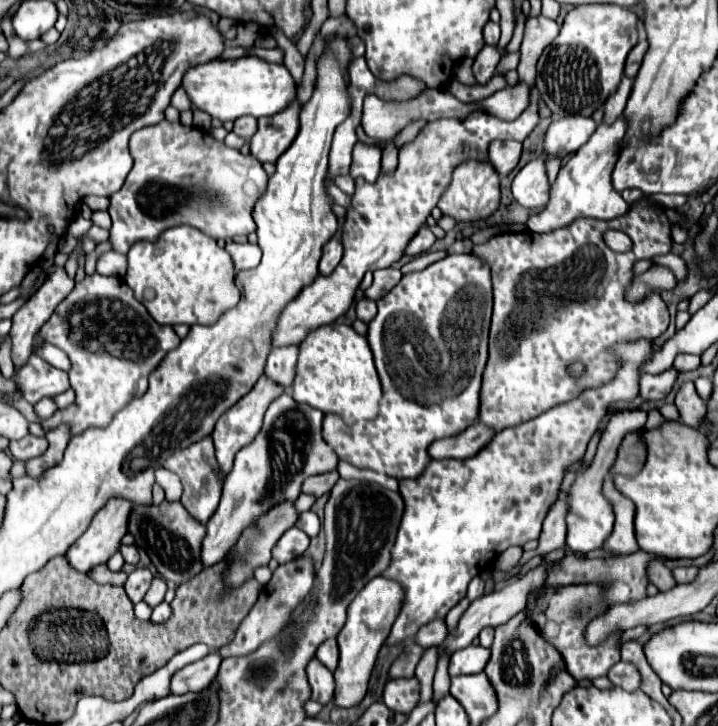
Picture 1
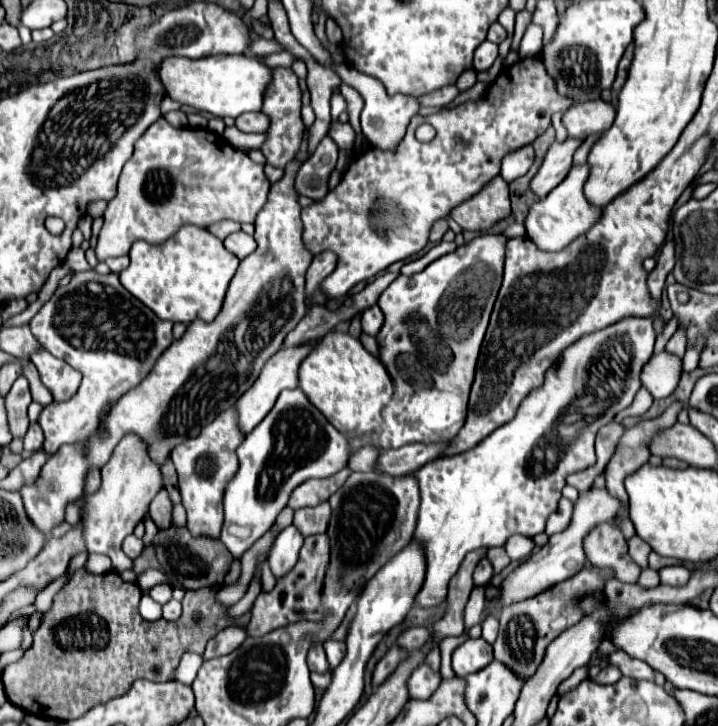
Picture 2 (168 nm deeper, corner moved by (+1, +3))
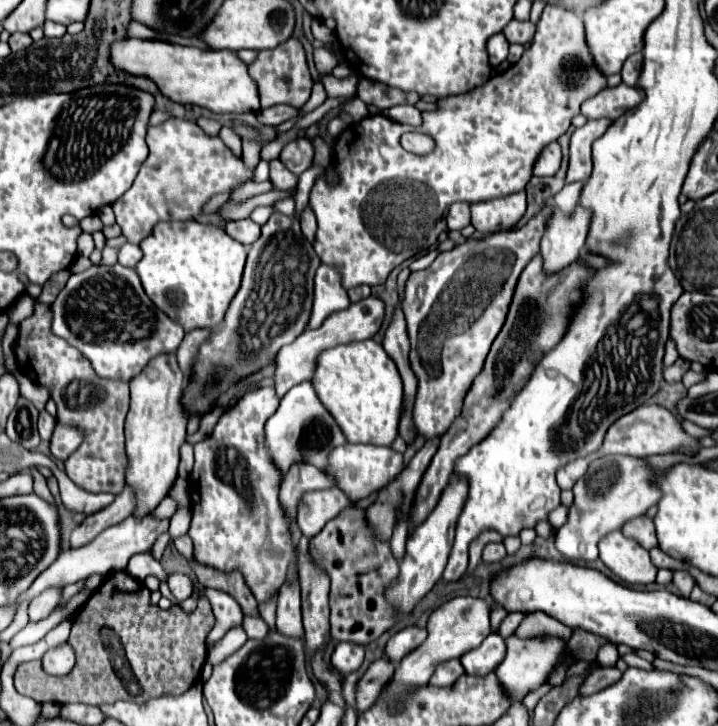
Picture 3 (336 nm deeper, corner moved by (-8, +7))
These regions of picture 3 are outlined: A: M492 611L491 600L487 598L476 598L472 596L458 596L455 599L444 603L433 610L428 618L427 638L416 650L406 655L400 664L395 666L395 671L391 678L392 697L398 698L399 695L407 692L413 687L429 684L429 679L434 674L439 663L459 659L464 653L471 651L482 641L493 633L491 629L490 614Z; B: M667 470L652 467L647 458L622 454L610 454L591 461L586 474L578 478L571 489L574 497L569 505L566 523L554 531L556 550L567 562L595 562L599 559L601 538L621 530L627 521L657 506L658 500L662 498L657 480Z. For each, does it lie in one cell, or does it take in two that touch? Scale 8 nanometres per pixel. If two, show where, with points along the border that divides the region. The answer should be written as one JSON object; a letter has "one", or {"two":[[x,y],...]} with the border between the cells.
{"A":"one","B":"one"}

